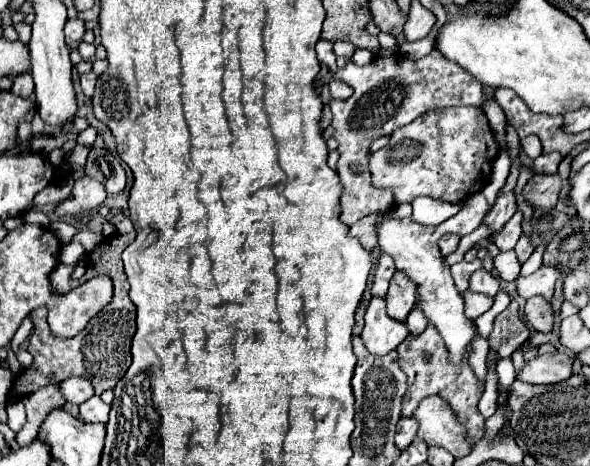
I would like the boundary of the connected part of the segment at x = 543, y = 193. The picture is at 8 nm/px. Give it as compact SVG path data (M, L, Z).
M565 156L559 165L559 172L555 176L545 176L545 174L535 174L523 188L521 196L523 200L533 206L535 210L541 210L541 214L549 214L549 210L555 208L555 200L559 196L563 180L568 178L573 156Z

